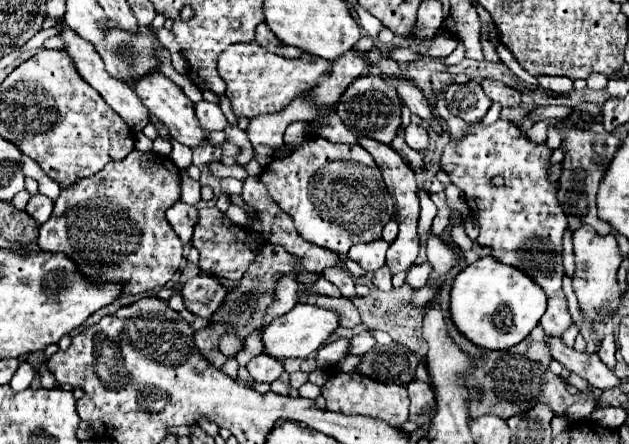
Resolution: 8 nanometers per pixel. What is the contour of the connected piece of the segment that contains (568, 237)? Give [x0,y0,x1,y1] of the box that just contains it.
[564,231,574,277]

